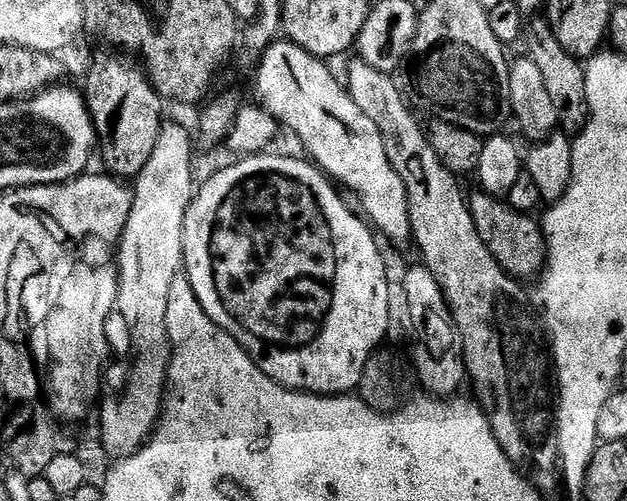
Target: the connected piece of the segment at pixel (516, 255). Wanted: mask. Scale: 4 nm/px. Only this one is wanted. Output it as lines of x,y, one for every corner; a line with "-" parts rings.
478,193
471,195
469,206
473,225
477,225
477,233
481,233
481,241
485,241
485,249
493,253
493,257
514,278
520,281
534,280
547,265
547,240
543,237
543,228
538,218
530,214
515,211
510,203
500,196

